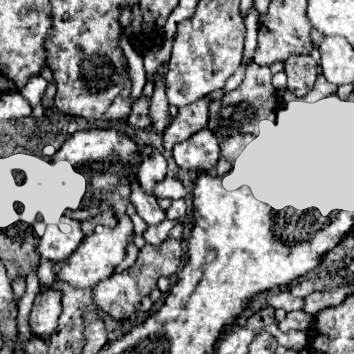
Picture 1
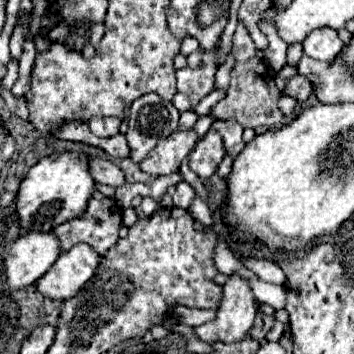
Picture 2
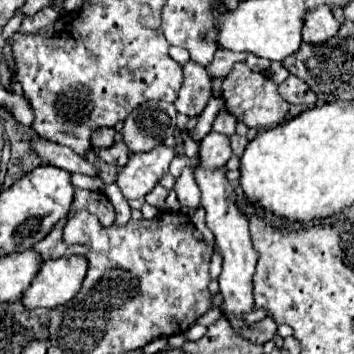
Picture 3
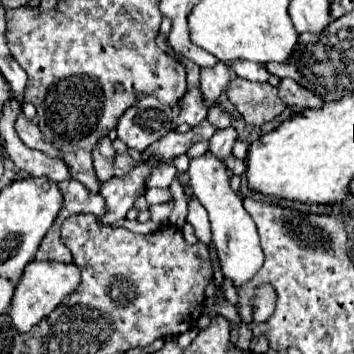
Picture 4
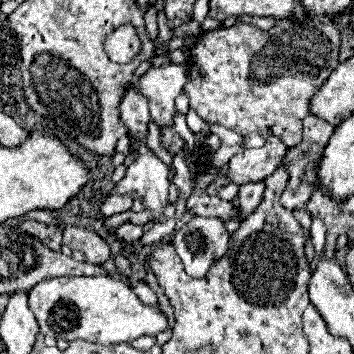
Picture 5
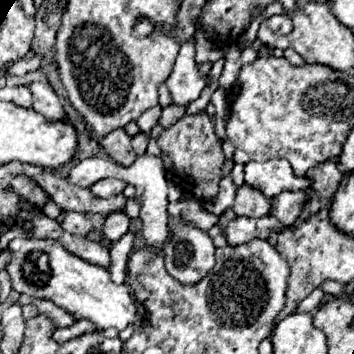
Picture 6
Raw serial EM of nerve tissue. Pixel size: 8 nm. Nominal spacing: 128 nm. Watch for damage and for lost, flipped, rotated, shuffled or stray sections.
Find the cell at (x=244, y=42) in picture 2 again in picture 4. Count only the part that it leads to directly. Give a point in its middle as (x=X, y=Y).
(x=213, y=81)

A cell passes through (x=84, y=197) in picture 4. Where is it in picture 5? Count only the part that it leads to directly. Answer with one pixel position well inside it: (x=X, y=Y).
(x=302, y=161)

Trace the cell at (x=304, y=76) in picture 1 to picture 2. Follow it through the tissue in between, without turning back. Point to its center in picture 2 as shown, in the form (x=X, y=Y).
(x=299, y=88)

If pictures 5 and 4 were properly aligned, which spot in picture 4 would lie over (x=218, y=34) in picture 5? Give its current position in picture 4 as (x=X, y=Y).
(x=168, y=325)

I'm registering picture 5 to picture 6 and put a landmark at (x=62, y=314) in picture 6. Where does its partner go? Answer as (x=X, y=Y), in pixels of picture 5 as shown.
(x=108, y=342)

